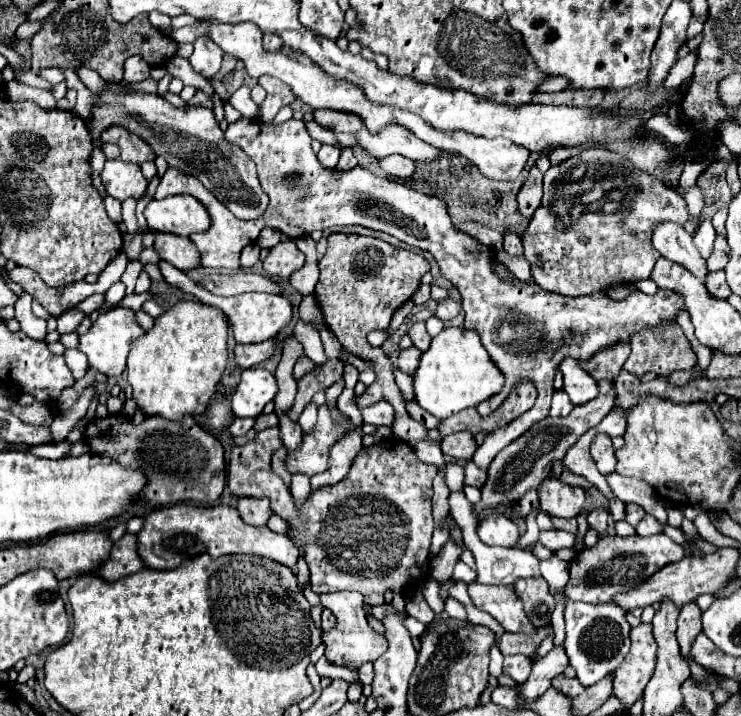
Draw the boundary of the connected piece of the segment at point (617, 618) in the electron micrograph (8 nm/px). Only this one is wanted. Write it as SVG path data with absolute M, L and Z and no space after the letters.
M565 600L565 652L569 656L569 664L577 670L577 680L581 686L589 688L597 684L607 674L615 672L621 660L629 652L629 624L625 620L625 612L615 608L615 604L585 604Z

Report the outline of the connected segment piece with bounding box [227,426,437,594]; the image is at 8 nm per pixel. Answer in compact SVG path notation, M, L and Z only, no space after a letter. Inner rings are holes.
M267 428L263 432L257 432L255 440L247 442L245 446L235 446L231 450L231 456L229 456L229 474L227 474L227 486L229 490L235 494L235 496L253 496L253 498L263 498L267 496L271 502L273 502L273 512L279 514L287 524L289 524L289 538L295 542L295 544L303 544L305 546L305 560L311 568L311 586L317 594L325 594L325 592L333 592L333 590L357 590L361 594L385 594L389 588L393 592L403 592L407 586L411 586L413 582L419 584L421 576L425 576L427 572L427 564L429 564L429 544L431 544L431 534L433 534L433 518L431 518L431 480L437 476L437 468L431 466L431 464L425 464L421 462L413 448L397 438L385 438L385 442L381 444L373 444L369 448L363 448L359 452L359 458L355 458L355 472L353 476L345 476L339 484L335 486L329 486L329 488L321 488L317 492L311 492L309 500L297 510L295 504L293 504L293 498L291 498L291 492L289 488L285 486L285 482L271 470L271 452L275 452L277 448L281 446L281 438L279 438L279 428Z

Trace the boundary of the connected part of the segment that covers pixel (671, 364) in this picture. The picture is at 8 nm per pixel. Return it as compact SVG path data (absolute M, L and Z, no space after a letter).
M661 324L661 328L645 328L631 340L631 356L625 362L625 370L637 378L645 372L655 372L657 376L669 376L675 370L691 370L697 364L697 356L691 350L679 324Z

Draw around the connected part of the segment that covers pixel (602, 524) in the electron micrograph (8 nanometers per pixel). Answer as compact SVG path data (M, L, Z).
M601 508L593 510L593 512L587 516L589 528L597 530L597 534L599 534L599 536L601 536L601 534L605 534L605 530L607 530L607 518L609 518L609 514L607 514L605 510L601 510Z

